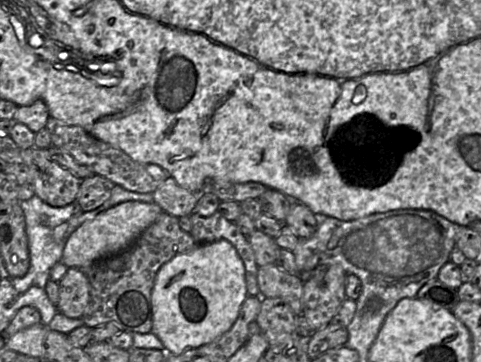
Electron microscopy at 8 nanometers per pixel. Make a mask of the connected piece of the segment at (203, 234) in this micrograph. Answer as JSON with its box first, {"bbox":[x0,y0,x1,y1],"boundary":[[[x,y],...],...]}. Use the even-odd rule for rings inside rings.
{"bbox":[190,210,260,296],"boundary":[[[218,210],[209,217],[193,212],[190,218],[191,235],[196,245],[225,239],[236,248],[245,266],[247,293],[257,296],[260,292],[257,282],[258,265],[248,238],[241,233],[237,225],[227,220]]]}

